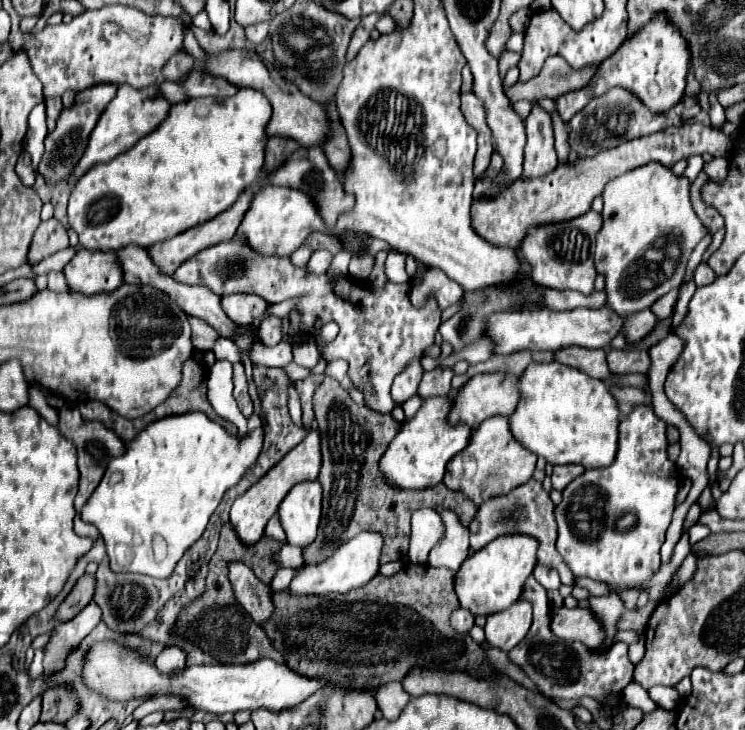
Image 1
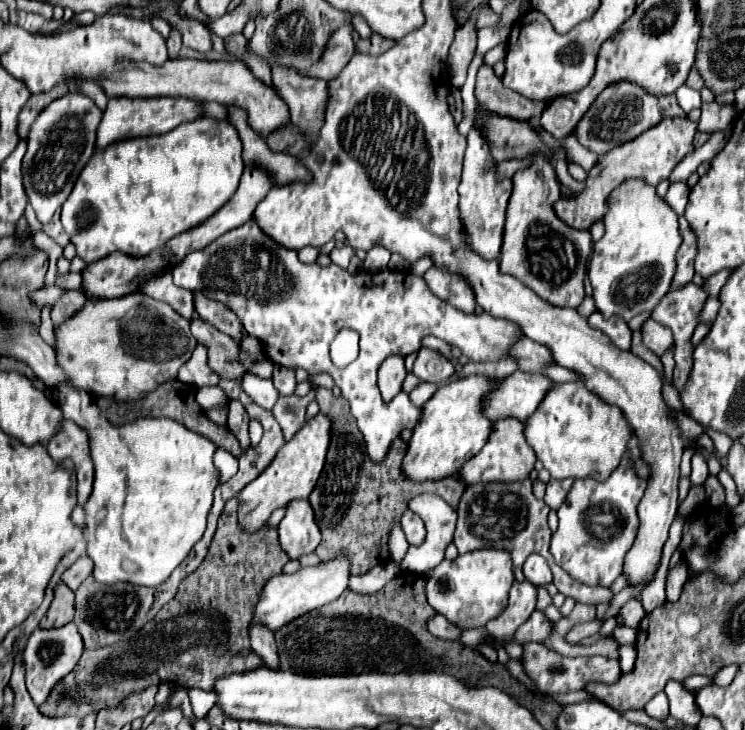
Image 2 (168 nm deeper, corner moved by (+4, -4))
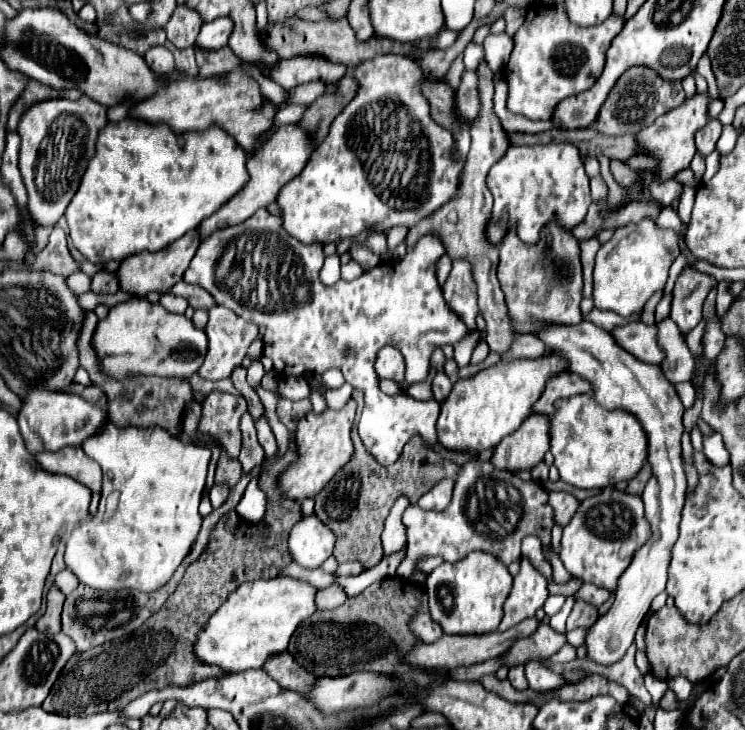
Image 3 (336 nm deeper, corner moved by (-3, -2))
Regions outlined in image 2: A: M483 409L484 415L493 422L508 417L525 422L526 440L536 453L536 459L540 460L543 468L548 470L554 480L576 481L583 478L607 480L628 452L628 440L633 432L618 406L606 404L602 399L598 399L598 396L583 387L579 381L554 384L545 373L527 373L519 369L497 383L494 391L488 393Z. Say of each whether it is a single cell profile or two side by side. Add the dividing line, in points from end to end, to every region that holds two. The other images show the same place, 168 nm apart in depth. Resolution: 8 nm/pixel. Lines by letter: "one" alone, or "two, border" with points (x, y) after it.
A: two, border (553, 383), (537, 408), (525, 420), (525, 423)

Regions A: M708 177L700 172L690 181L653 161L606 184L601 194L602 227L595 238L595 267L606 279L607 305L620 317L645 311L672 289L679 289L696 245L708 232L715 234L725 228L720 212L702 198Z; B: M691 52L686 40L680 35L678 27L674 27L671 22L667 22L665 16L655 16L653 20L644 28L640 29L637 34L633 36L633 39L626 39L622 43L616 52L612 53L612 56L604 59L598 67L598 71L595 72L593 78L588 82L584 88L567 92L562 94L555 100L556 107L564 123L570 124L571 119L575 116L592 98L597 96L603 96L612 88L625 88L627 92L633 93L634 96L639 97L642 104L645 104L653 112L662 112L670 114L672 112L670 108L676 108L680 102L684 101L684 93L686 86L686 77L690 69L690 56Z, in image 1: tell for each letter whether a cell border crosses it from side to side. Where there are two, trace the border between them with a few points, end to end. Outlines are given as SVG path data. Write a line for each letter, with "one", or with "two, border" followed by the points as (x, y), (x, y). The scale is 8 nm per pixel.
A: two, border (692, 181), (689, 189), (690, 202), (698, 219), (708, 231)
B: one

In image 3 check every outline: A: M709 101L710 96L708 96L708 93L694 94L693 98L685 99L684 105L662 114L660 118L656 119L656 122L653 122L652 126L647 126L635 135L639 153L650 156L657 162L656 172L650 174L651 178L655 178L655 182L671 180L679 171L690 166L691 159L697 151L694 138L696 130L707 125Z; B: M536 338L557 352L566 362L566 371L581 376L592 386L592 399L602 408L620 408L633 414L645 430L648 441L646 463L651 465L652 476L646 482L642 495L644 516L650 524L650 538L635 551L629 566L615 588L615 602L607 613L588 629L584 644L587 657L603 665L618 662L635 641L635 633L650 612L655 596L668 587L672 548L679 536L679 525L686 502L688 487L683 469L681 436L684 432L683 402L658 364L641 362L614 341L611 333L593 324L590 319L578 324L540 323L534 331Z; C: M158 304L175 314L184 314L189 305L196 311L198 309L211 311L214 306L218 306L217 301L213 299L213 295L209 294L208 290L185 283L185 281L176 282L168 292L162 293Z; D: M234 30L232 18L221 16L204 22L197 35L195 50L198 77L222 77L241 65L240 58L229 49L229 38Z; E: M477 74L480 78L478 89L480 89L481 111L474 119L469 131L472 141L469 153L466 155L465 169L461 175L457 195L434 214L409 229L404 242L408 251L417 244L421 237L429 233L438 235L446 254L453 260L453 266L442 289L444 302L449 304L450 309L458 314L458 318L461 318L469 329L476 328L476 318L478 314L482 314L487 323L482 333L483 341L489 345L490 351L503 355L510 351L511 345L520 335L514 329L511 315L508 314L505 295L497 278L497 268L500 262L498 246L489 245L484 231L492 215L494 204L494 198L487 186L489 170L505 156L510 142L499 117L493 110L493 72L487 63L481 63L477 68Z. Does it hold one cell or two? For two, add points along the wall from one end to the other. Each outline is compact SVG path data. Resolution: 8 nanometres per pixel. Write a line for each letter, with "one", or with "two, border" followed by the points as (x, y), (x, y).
A: one
B: one
C: two, border (167, 292), (181, 295), (190, 304)
D: two, border (196, 45), (213, 49), (227, 45)
E: two, border (452, 259), (462, 257), (472, 265), (472, 276), (476, 281), (477, 303), (480, 313)

